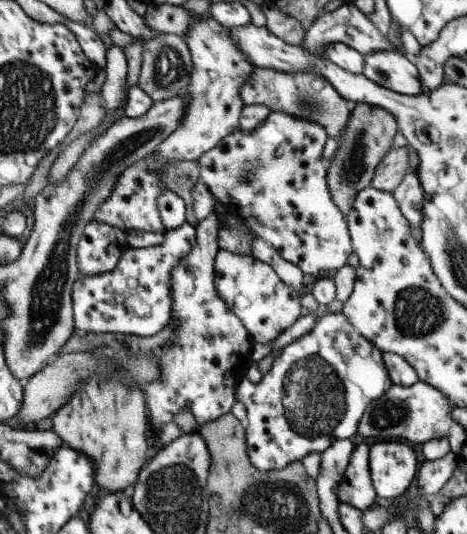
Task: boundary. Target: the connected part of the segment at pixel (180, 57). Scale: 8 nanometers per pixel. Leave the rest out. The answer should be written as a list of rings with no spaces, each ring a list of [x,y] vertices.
[[[163,34],[157,39],[146,41],[141,54],[141,70],[137,86],[151,97],[153,103],[171,99],[190,85],[190,74],[193,72],[192,57],[186,41],[183,41],[180,35]]]

